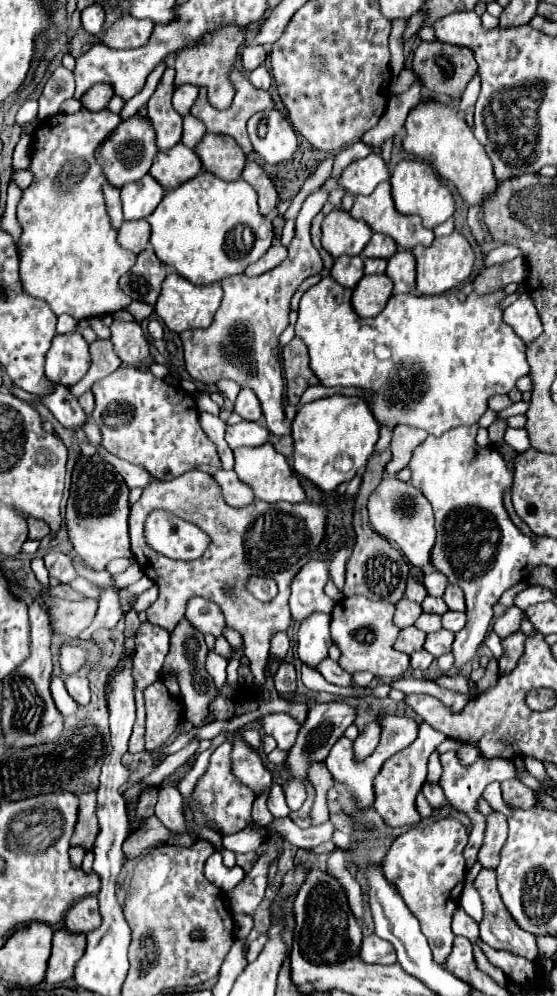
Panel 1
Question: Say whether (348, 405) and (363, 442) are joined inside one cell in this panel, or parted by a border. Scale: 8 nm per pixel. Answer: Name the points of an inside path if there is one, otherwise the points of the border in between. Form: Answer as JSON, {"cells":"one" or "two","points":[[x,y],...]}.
{"cells":"one","points":[[361,431]]}

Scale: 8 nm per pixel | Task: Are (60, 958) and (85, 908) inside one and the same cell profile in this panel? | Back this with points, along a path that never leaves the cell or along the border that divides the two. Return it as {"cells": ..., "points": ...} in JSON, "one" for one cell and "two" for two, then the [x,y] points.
{"cells":"two","points":[[62,925],[69,932],[78,932],[86,935]]}

